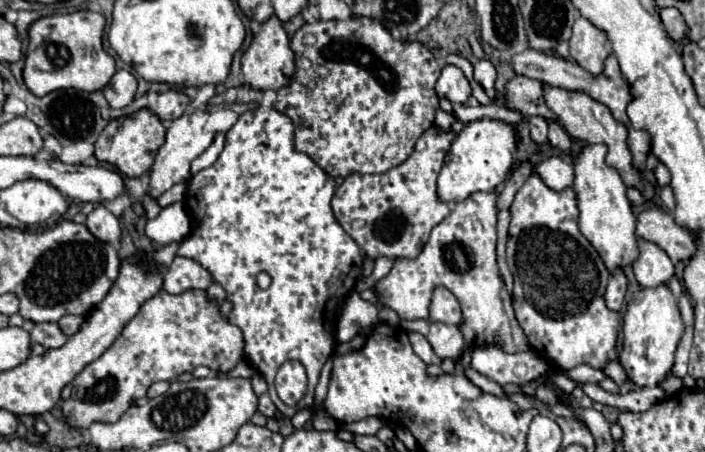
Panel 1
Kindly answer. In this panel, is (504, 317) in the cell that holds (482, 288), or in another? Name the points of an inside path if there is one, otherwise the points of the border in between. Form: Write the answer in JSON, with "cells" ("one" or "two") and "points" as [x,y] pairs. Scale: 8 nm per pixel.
{"cells":"one","points":[[496,305]]}

